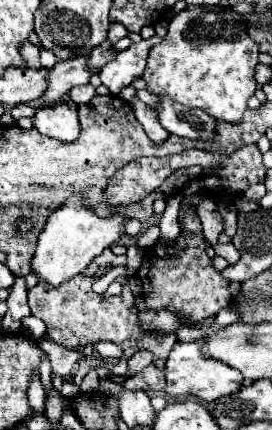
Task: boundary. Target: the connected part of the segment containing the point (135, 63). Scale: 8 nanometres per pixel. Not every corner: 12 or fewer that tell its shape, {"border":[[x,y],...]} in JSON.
{"border":[[151,41],[133,43],[99,71],[113,95],[143,75]]}

